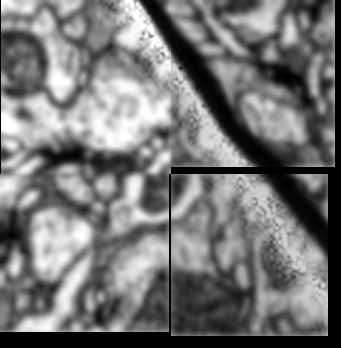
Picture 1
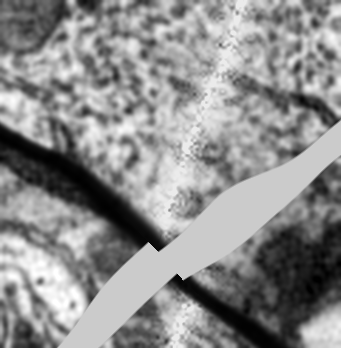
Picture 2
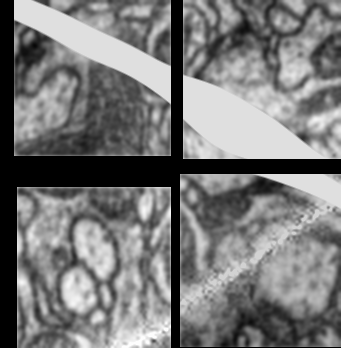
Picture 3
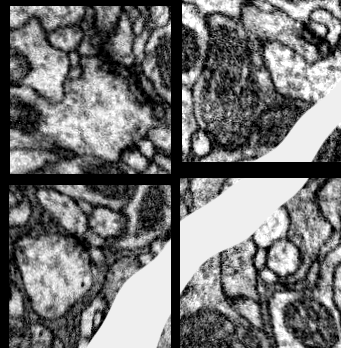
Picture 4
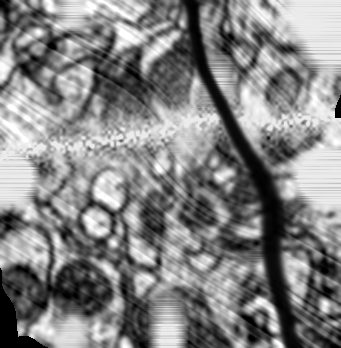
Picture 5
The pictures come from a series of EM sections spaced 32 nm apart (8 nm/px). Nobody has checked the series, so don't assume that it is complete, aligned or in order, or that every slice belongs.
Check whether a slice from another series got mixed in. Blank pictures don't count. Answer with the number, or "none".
2

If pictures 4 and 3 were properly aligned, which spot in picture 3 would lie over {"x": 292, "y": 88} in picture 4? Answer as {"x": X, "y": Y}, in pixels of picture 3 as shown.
{"x": 49, "y": 127}

